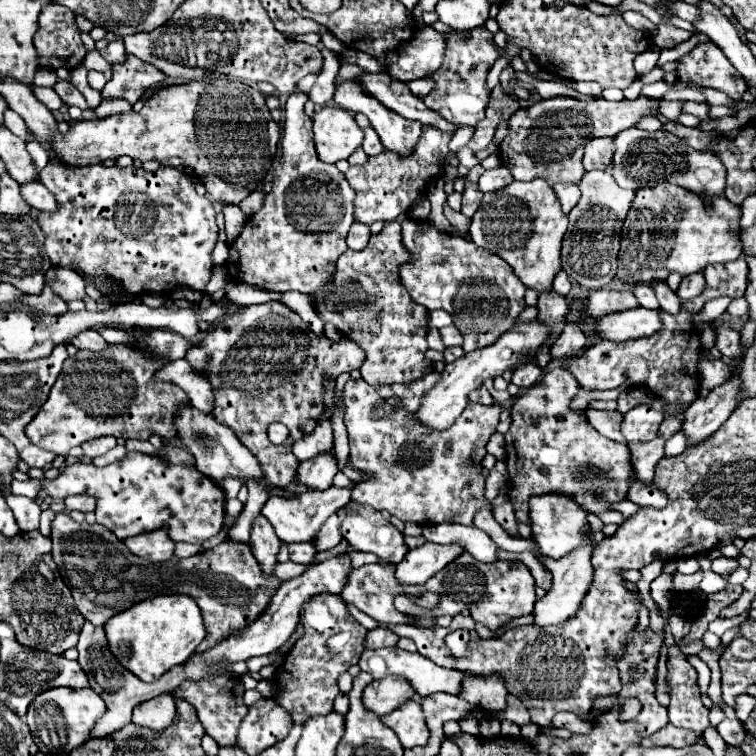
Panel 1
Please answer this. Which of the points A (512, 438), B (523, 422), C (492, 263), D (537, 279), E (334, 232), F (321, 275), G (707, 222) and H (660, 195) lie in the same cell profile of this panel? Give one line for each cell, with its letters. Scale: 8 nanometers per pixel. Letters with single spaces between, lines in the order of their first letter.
A B
C
D
E F
G H

